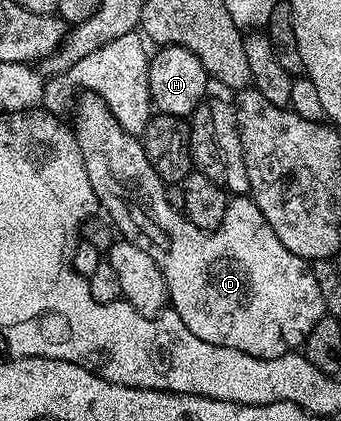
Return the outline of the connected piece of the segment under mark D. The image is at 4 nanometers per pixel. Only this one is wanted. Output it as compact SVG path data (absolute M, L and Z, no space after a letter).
M84 91L74 101L74 112L75 141L77 146L81 146L81 158L85 162L85 170L89 174L89 186L93 186L93 194L98 207L106 213L122 239L133 242L133 246L138 246L140 250L145 250L145 254L149 254L149 258L153 258L153 262L157 262L157 266L161 266L163 277L167 283L170 307L181 318L181 322L185 322L185 326L189 326L189 330L193 330L193 334L197 334L197 338L201 338L205 342L213 342L213 346L229 346L233 350L241 350L245 354L257 358L277 358L302 349L309 338L309 330L313 330L313 326L317 326L317 322L325 314L321 286L317 286L317 278L313 274L311 264L302 260L297 254L293 254L293 250L288 250L281 242L281 238L277 238L277 234L273 234L273 226L269 226L269 222L265 222L265 214L261 214L261 210L255 205L255 201L251 199L250 195L231 196L225 210L225 222L221 222L221 226L217 226L217 230L202 232L200 228L193 226L193 222L189 222L182 212L173 210L173 206L169 206L168 199L165 198L163 179L159 177L157 170L153 170L143 149L142 139L138 135L131 135L119 125L117 118L110 112L105 101L92 92Z

